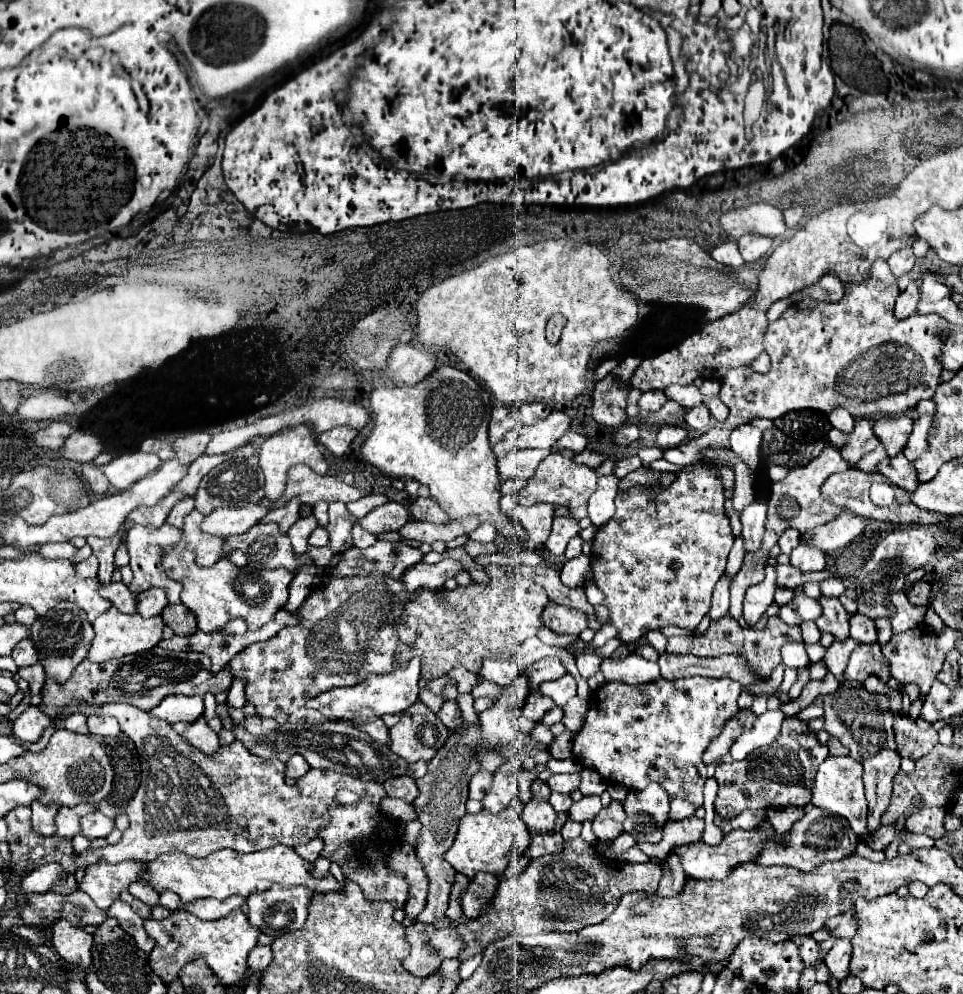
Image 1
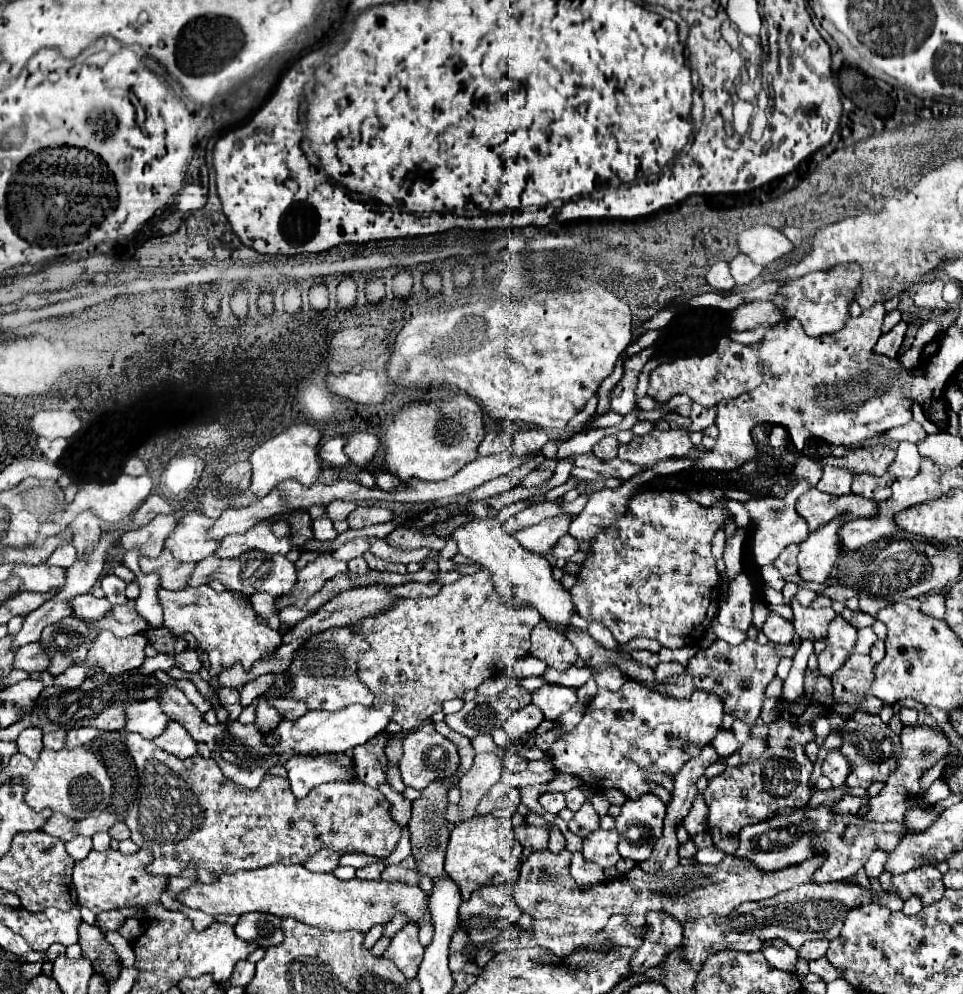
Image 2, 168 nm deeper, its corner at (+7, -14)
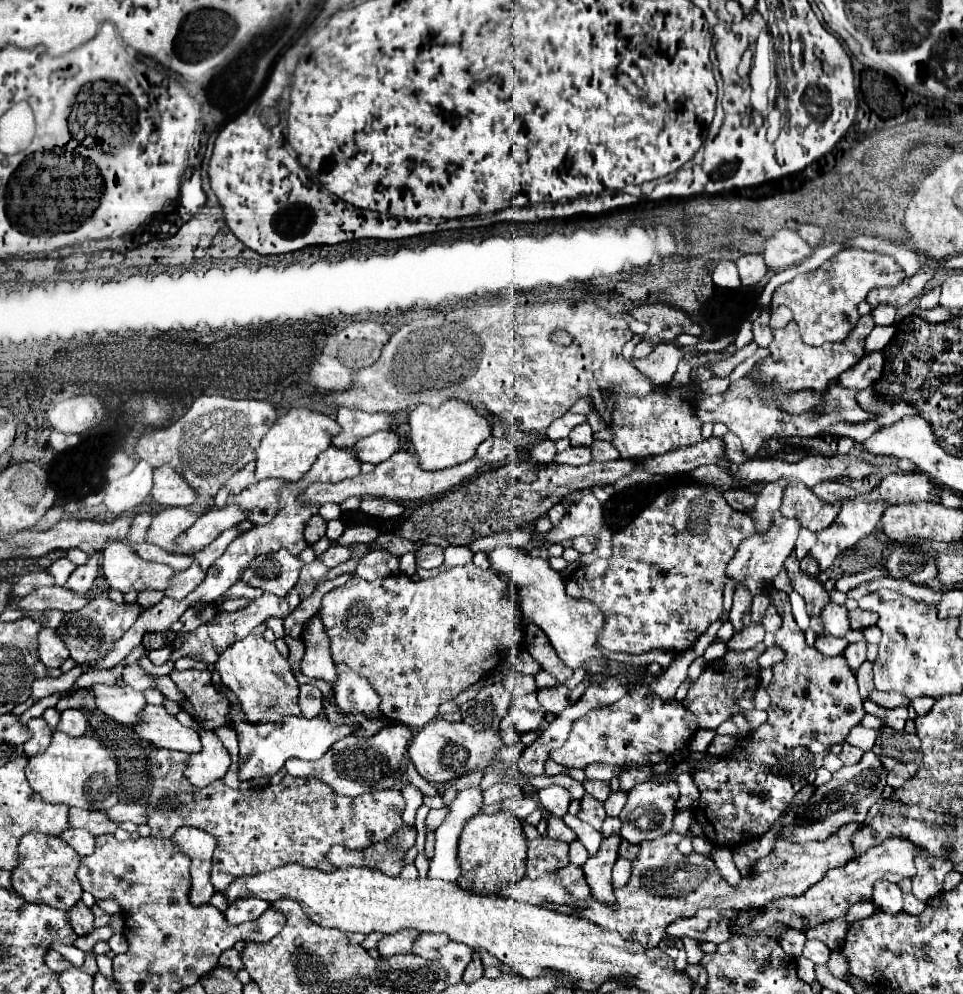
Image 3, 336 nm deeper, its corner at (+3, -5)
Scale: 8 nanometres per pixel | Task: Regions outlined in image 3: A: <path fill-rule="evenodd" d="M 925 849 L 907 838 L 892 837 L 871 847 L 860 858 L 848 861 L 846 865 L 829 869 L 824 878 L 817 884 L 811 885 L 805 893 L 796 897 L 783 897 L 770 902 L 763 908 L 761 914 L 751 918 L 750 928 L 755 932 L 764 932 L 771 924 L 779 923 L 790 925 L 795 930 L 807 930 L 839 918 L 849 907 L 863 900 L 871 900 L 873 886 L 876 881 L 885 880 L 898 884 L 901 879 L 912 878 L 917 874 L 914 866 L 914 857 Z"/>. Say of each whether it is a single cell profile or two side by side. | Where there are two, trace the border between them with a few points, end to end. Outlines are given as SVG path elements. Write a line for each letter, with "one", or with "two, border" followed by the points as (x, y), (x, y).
A: one

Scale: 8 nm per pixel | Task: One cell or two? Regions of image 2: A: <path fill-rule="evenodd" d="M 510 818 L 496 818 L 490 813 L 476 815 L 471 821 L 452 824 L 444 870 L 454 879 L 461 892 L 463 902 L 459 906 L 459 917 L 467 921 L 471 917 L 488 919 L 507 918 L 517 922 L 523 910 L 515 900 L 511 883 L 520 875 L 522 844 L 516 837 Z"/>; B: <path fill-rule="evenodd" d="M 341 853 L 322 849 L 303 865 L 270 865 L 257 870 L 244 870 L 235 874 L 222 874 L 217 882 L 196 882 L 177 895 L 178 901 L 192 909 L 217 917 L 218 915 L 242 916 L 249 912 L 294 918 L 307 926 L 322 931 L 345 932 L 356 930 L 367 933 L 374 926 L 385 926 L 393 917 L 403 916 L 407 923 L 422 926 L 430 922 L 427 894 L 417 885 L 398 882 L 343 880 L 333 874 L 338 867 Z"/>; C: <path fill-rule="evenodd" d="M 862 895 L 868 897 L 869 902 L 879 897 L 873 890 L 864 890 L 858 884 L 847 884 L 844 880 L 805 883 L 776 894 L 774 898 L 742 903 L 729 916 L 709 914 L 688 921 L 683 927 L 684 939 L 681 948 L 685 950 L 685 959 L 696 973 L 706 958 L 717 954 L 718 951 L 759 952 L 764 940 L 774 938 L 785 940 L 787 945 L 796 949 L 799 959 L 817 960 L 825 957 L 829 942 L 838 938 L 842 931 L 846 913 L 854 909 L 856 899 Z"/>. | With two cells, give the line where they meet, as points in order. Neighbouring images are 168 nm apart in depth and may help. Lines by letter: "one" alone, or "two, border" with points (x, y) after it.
A: two, border (510, 883), (481, 885), (463, 901)
B: two, border (303, 864), (311, 871), (332, 872)
C: two, border (828, 943), (821, 939), (807, 940), (799, 948), (799, 951)

